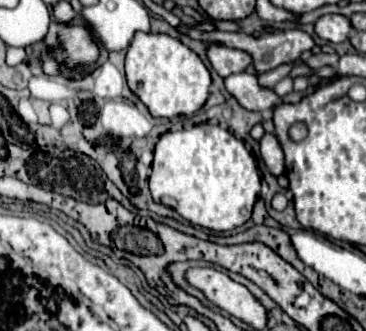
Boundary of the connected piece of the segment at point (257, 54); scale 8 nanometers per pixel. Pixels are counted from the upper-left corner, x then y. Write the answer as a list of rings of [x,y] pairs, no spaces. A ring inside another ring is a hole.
[[[180,25],[178,27],[180,33],[192,37],[192,39],[198,39],[202,43],[220,43],[220,45],[226,45],[226,47],[234,47],[234,49],[242,49],[246,51],[250,57],[252,57],[252,63],[256,67],[256,75],[262,75],[266,71],[272,71],[276,69],[278,65],[282,63],[292,63],[296,59],[300,59],[300,55],[304,51],[310,51],[314,47],[314,39],[300,31],[300,29],[292,29],[292,31],[274,31],[274,33],[262,33],[260,37],[252,37],[252,35],[244,35],[244,33],[224,33],[224,31],[200,31],[200,29],[194,29],[194,27],[186,27],[186,25]]]

